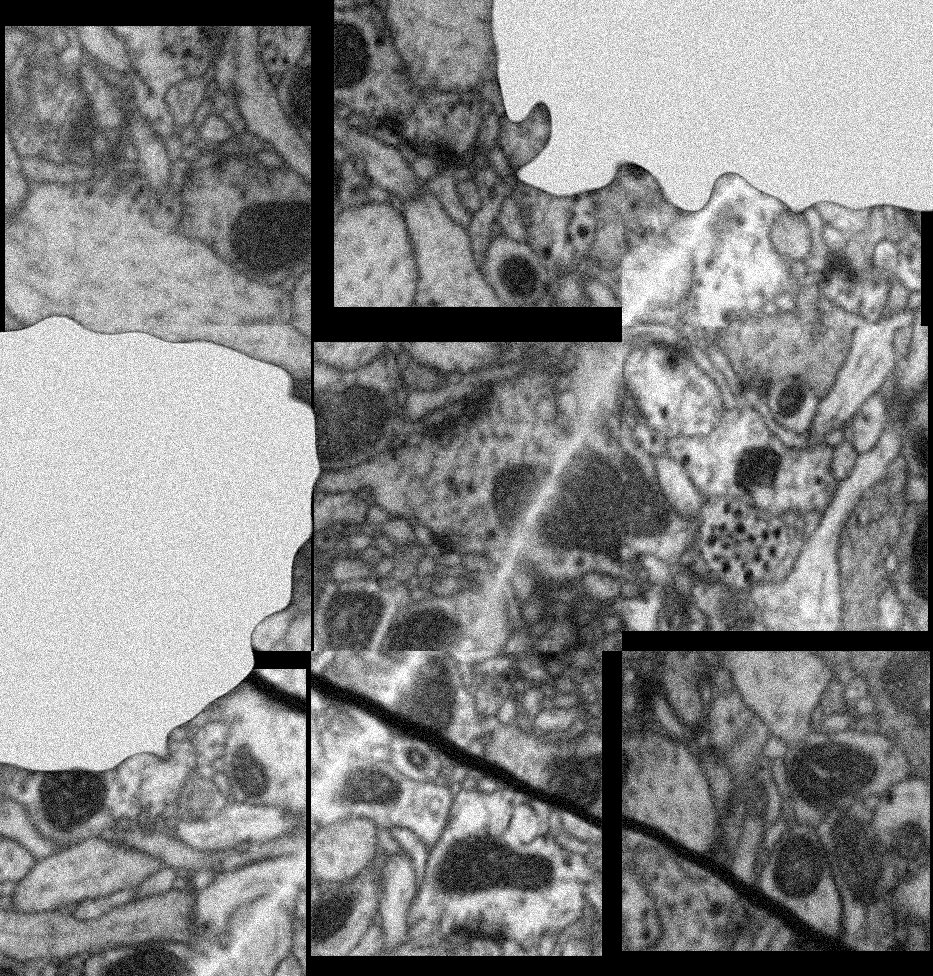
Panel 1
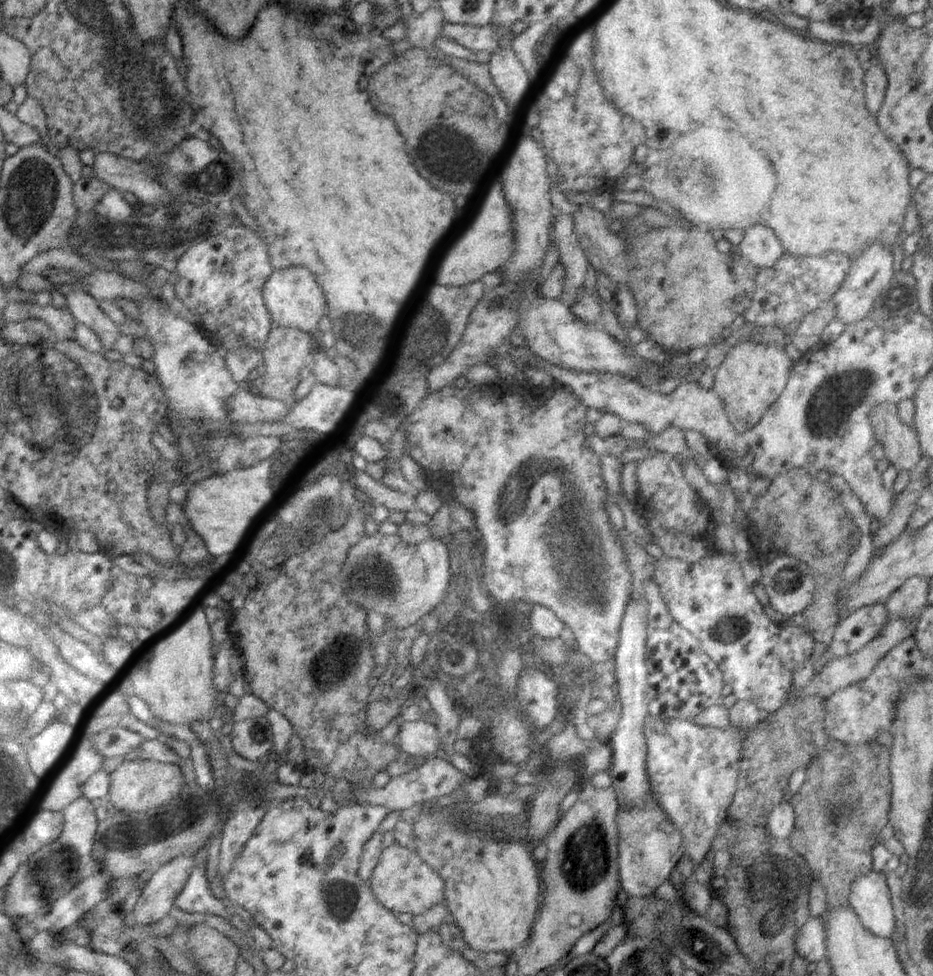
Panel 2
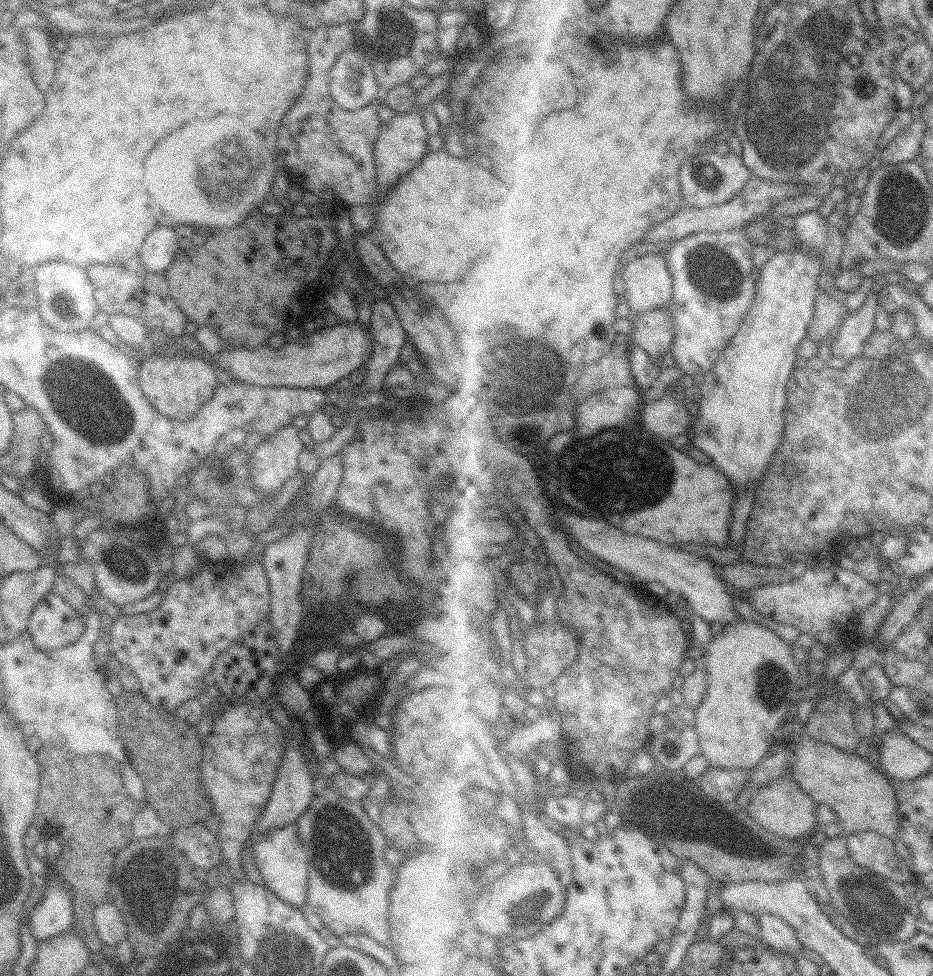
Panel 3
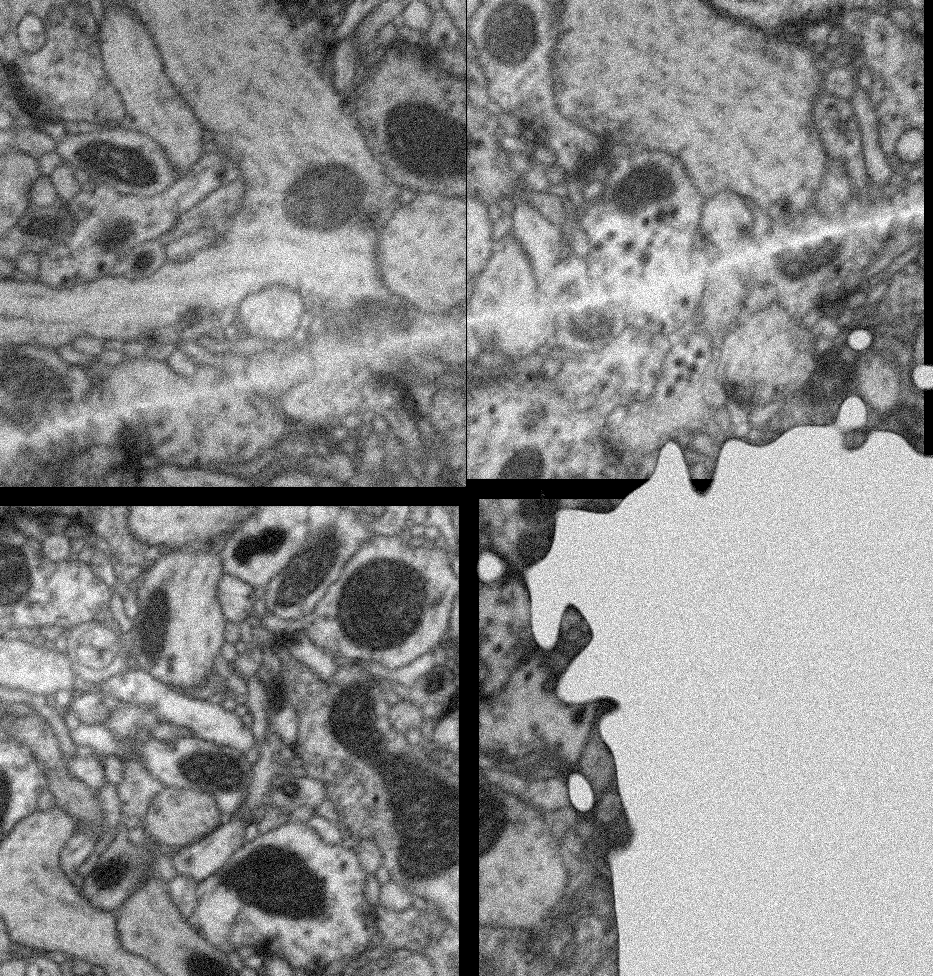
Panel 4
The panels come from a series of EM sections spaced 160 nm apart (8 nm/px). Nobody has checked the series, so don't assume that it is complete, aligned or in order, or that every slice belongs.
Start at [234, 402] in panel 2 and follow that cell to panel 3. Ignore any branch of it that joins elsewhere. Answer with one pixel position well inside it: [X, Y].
[668, 418]

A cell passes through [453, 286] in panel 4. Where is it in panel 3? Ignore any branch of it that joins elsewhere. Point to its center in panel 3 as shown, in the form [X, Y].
[438, 217]

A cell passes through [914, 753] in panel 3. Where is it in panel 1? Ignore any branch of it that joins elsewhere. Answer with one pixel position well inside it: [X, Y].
[375, 791]

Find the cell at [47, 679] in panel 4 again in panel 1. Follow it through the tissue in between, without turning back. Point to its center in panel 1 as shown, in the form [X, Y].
[91, 869]

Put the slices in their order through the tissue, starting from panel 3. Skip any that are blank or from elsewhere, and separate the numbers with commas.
3, 2, 1, 4

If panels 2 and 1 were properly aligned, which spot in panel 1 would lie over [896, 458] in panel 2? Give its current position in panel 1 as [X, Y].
[831, 271]

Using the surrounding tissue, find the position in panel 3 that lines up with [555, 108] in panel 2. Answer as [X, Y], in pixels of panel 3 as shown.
[359, 111]

